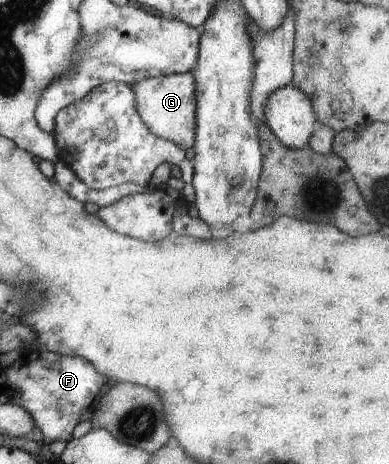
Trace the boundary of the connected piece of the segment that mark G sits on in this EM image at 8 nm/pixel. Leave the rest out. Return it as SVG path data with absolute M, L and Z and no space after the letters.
M189 72L138 80L132 85L137 113L150 132L182 150L193 148L196 139L197 82Z

